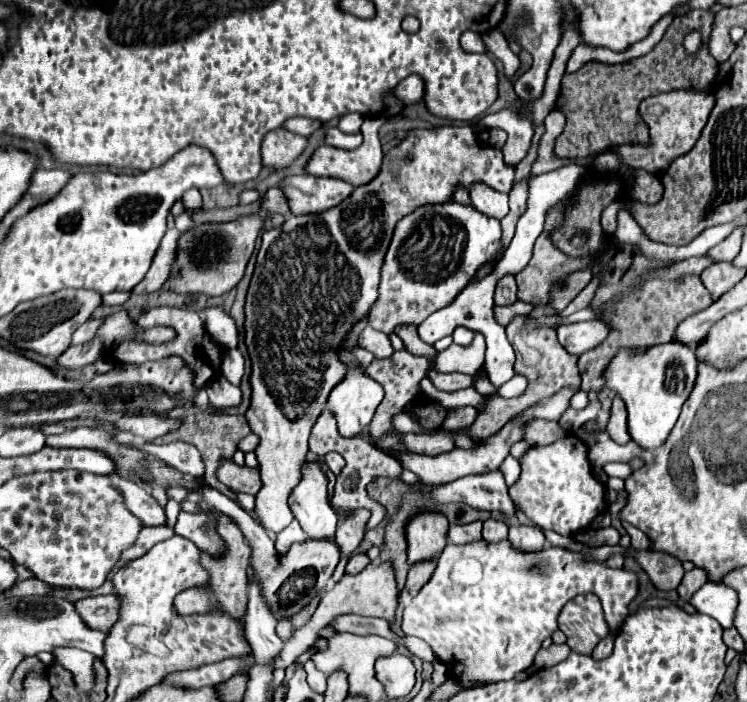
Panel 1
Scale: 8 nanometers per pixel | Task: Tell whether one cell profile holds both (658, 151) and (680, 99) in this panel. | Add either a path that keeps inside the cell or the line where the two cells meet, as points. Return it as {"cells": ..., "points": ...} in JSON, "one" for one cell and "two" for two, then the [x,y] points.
{"cells":"one","points":[[664,122]]}

